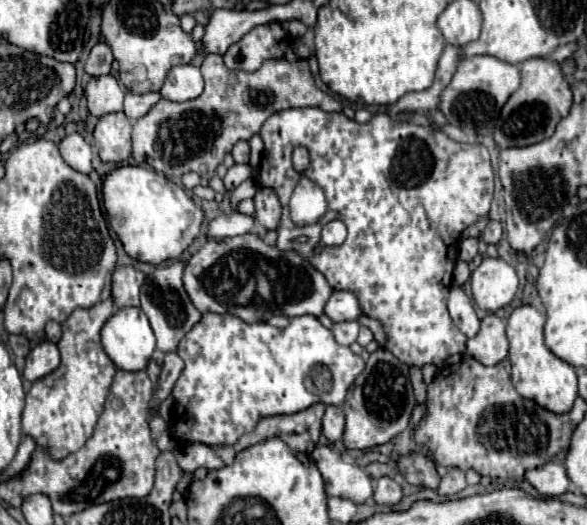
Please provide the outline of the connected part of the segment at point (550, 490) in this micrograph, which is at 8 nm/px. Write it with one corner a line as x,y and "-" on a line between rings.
545,463
541,467
525,471
525,479
541,493
547,497
555,497
565,493
569,487
569,477
565,473
563,463

